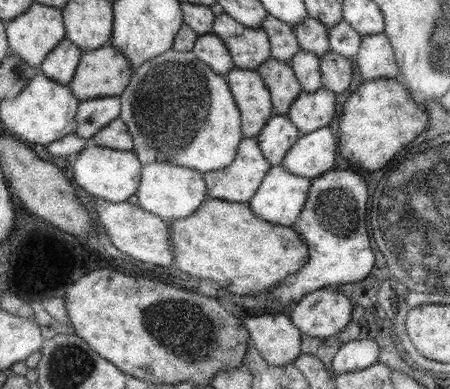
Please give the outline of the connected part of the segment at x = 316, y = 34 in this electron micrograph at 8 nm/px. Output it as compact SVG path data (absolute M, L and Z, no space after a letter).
M311 16L293 27L301 50L323 57L330 51L329 28Z

